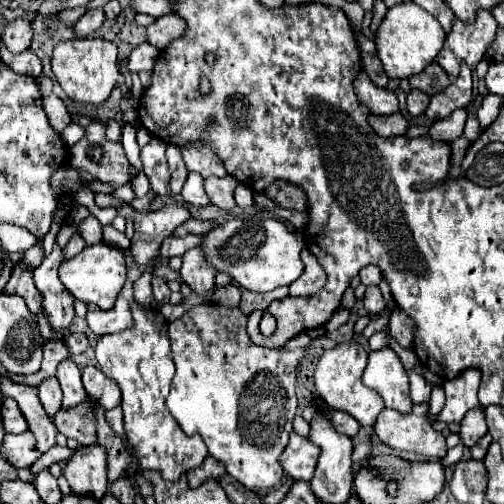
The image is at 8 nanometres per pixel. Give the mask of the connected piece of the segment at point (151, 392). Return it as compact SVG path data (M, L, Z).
M132 302L132 316L134 326L130 330L118 332L118 334L104 334L100 336L96 344L96 362L100 370L116 380L116 384L122 390L122 410L124 410L124 428L128 434L130 444L134 446L134 454L140 462L140 470L158 470L162 472L162 478L166 480L178 480L180 474L186 474L188 470L194 470L202 464L202 460L208 456L204 440L194 434L186 436L174 416L166 408L166 396L170 390L170 382L174 376L174 360L170 350L170 338L168 338L168 320L162 316L160 310L154 308L142 308L140 304Z

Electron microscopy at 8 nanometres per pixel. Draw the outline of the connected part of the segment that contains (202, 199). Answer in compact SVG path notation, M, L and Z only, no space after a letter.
M190 172L184 188L182 188L182 198L188 202L188 206L200 208L210 204L206 192L204 192L204 178L198 172Z

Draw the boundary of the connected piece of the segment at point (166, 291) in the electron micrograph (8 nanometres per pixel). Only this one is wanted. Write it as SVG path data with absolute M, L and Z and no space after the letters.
M160 278L160 284L152 284L152 288L154 288L154 298L156 298L158 302L168 302L168 298L170 298L170 288L168 288L168 282L166 282L166 280Z

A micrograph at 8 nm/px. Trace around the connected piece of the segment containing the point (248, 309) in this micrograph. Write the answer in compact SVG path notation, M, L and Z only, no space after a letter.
M276 288L268 294L258 294L258 292L248 292L248 290L242 290L242 302L240 302L240 308L246 312L246 314L252 314L254 310L264 310L272 300L276 298L284 298L288 296L288 288Z

